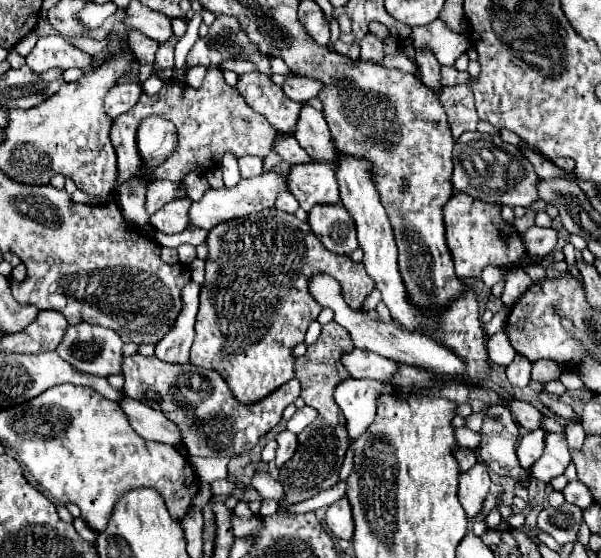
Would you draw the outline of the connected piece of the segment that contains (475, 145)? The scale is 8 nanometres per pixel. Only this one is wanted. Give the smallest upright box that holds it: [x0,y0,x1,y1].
[452,132,538,206]

